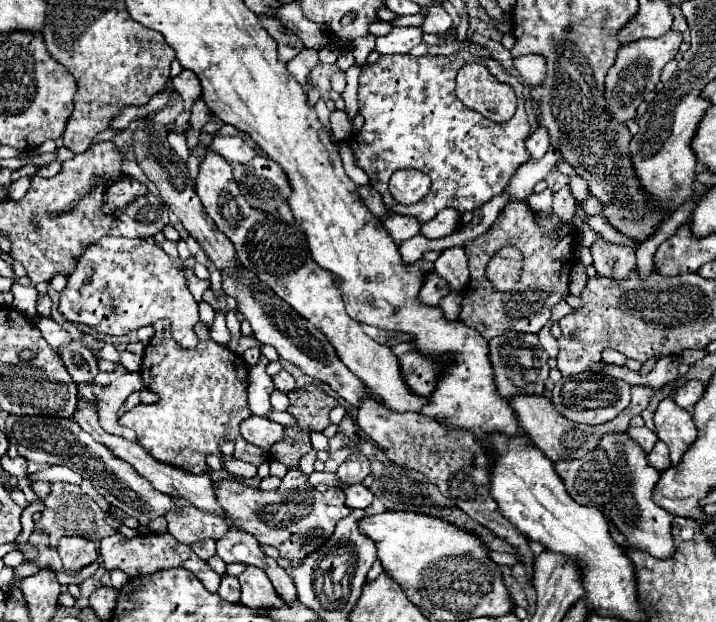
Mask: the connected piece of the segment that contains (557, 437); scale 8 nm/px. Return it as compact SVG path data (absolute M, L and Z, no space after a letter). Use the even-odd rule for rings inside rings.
M633 387L633 399L631 405L613 421L605 423L605 425L597 425L597 427L589 427L589 425L579 425L573 423L569 419L565 419L553 405L553 401L545 395L517 395L511 399L511 405L515 407L517 419L523 425L523 429L527 431L527 435L533 439L535 447L541 449L553 463L559 459L579 459L583 457L589 449L595 449L599 439L607 433L615 433L615 431L627 431L629 427L629 419L635 415L641 415L641 411L647 407L649 399L653 397L653 391L649 387Z

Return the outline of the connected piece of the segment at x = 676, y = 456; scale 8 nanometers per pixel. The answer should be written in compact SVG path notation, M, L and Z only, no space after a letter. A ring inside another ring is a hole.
M667 397L659 403L655 411L655 433L671 451L671 465L679 465L687 449L697 441L697 429L691 419L691 413L677 407L673 397Z

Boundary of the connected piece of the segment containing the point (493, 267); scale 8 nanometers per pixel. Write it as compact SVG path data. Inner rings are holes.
M503 247L487 267L489 281L499 287L499 291L509 291L521 275L521 253L515 247Z

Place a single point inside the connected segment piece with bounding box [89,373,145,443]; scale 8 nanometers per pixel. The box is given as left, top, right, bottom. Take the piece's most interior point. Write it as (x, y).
(110, 397)

